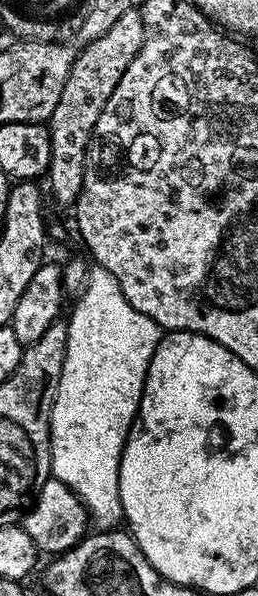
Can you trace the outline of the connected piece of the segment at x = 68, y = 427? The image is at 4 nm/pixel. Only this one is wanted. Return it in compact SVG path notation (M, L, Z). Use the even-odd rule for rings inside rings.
M94 265L90 269L85 290L76 302L73 315L67 318L67 356L63 360L57 395L53 398L53 410L49 413L49 443L53 457L49 468L52 477L67 484L67 488L79 496L89 512L90 523L98 531L116 530L122 525L125 516L119 492L121 453L129 431L138 421L147 368L155 348L162 340L163 331L155 324L155 320L143 316L143 312L127 304L127 296L123 296L115 276L101 266Z

